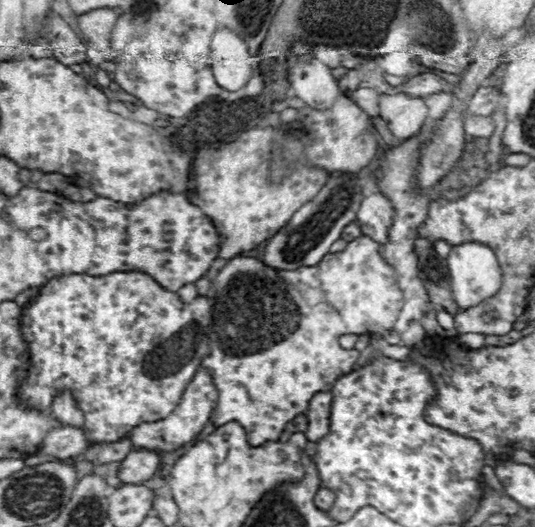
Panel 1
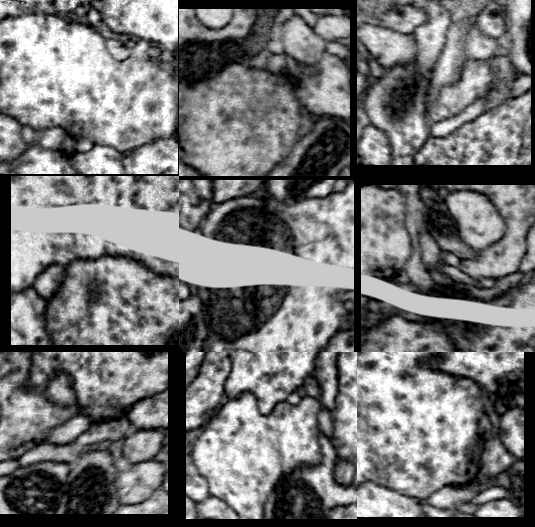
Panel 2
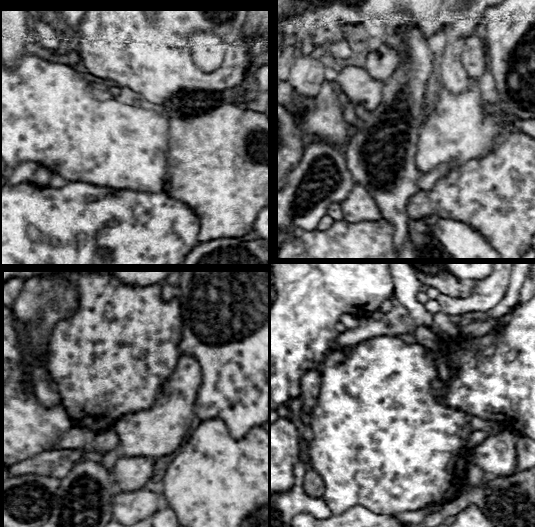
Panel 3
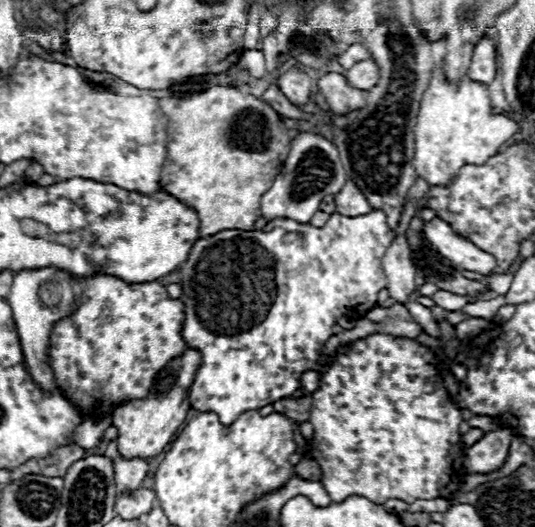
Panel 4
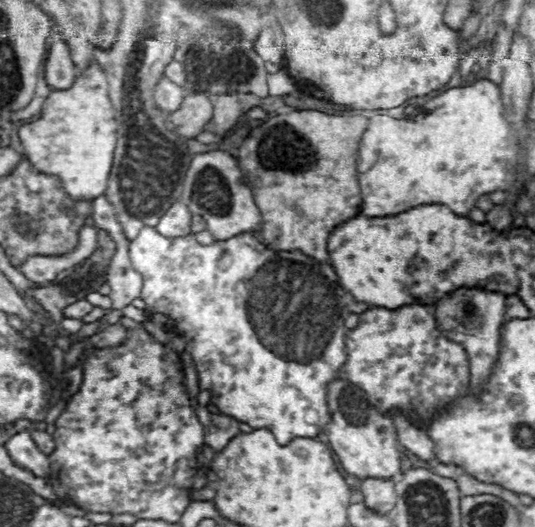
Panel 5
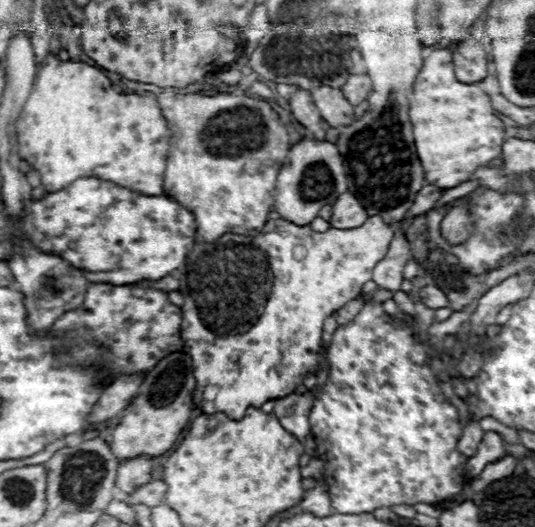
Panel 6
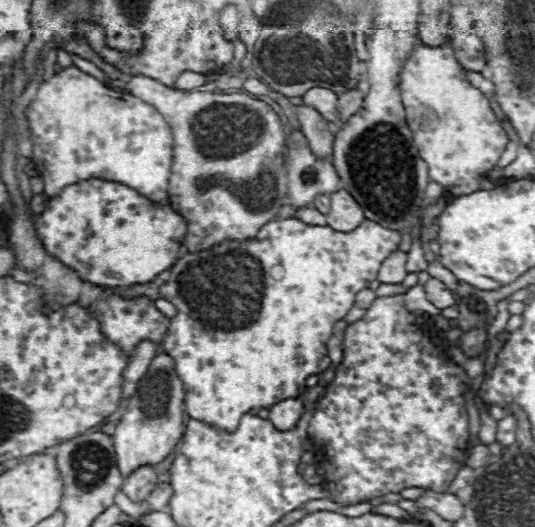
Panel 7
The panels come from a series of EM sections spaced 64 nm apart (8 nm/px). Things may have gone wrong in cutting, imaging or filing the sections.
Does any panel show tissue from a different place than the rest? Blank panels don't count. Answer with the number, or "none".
none

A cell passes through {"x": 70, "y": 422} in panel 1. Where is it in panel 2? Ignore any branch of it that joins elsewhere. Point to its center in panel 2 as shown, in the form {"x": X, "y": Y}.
{"x": 60, "y": 390}

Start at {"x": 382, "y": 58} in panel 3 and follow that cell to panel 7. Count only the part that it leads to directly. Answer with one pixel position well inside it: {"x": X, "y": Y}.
{"x": 350, "y": 103}

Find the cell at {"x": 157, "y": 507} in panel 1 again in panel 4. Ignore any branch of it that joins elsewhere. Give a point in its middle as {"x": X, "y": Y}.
{"x": 157, "y": 521}

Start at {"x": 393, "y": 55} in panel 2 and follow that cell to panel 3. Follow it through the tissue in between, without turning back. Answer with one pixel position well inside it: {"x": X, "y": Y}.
{"x": 361, "y": 90}

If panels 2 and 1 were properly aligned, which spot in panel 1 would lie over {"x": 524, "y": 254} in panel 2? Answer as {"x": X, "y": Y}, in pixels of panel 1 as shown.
{"x": 518, "y": 314}

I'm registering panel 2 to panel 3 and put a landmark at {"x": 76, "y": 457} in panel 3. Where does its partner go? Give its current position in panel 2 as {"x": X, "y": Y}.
{"x": 85, "y": 443}

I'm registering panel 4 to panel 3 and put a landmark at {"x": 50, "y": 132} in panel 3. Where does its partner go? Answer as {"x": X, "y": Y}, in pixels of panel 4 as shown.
{"x": 43, "y": 128}

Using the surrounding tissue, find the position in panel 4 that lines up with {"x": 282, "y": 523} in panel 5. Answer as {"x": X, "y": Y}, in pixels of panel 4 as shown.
{"x": 218, "y": 505}

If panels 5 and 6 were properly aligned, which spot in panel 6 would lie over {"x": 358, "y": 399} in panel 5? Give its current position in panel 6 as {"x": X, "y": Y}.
{"x": 166, "y": 373}

